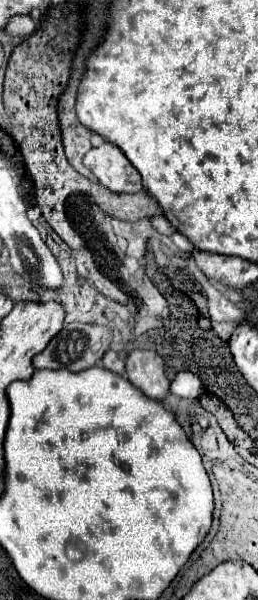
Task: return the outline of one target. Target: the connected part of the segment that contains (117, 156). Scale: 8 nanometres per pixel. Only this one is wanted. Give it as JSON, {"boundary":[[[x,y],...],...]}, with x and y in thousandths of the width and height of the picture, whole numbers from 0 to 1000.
{"boundary":[[[407,235],[391,245],[345,248],[322,272],[368,288],[384,305],[446,322],[531,322],[554,318],[547,292],[500,265],[453,248],[453,242]]]}

